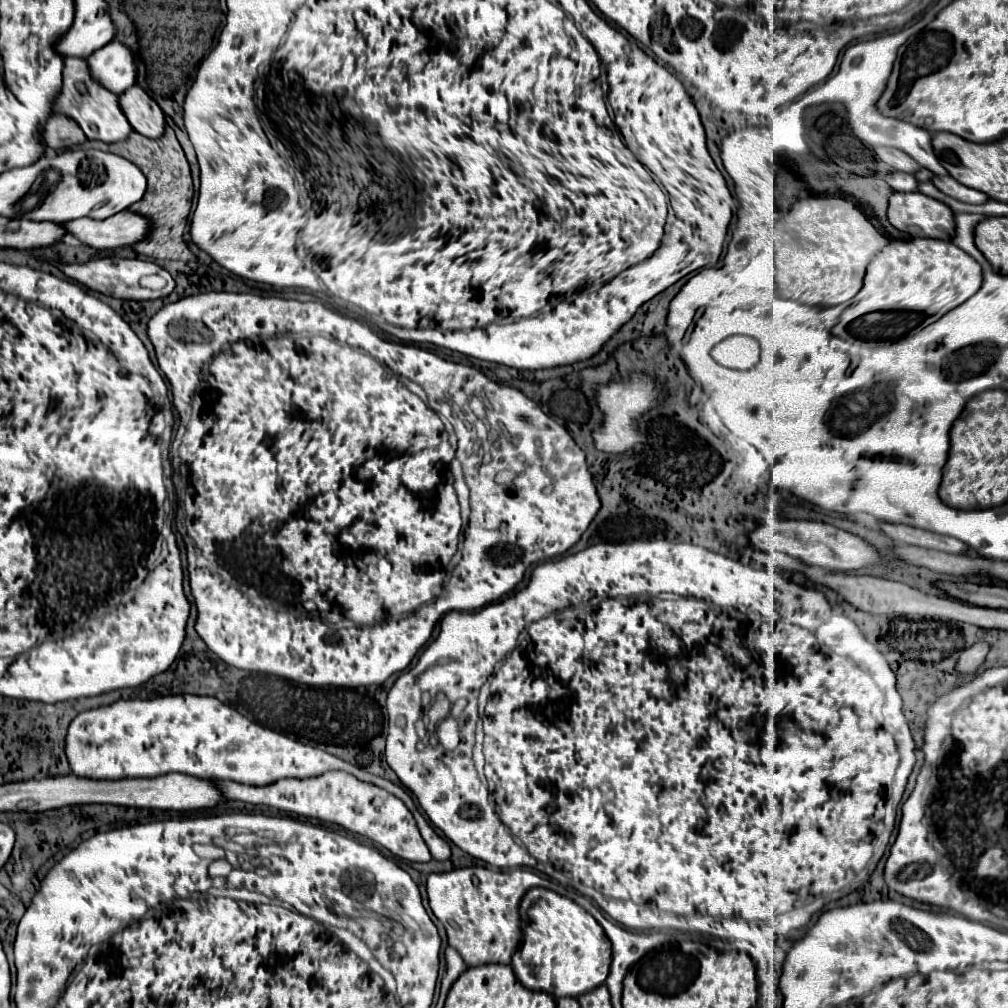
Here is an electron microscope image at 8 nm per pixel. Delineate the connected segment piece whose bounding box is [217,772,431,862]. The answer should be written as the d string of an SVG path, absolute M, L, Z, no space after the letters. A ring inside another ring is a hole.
M325 772L317 778L285 778L277 780L269 786L245 786L237 782L217 782L225 798L229 800L241 800L251 804L263 804L285 812L295 812L299 816L317 818L323 822L333 822L343 826L349 832L367 836L369 840L381 844L387 848L393 856L409 860L409 862L429 862L431 852L425 846L417 824L413 820L413 814L407 810L407 806L395 798L393 794L381 790L375 784L367 784L357 780L355 776L347 772Z

